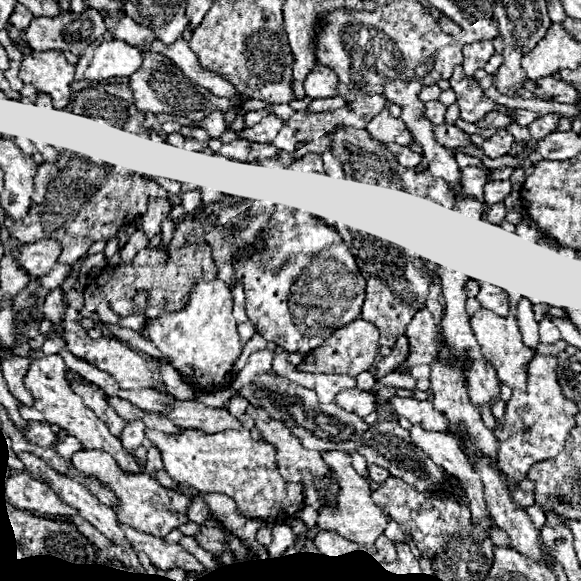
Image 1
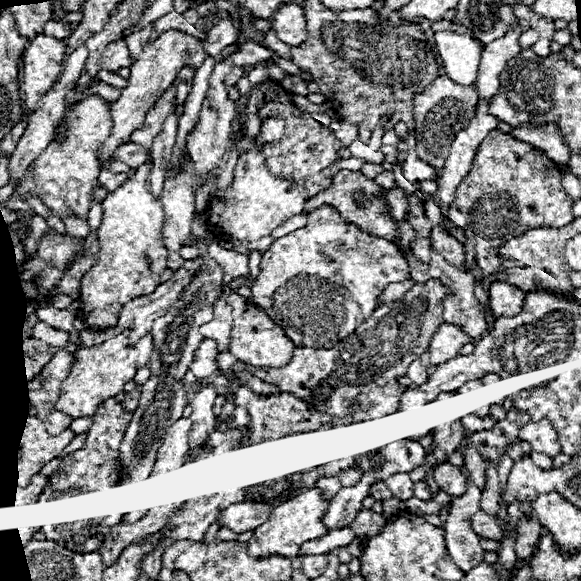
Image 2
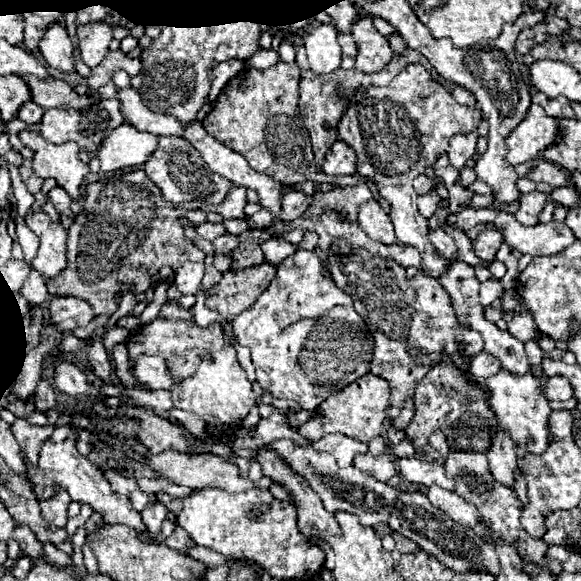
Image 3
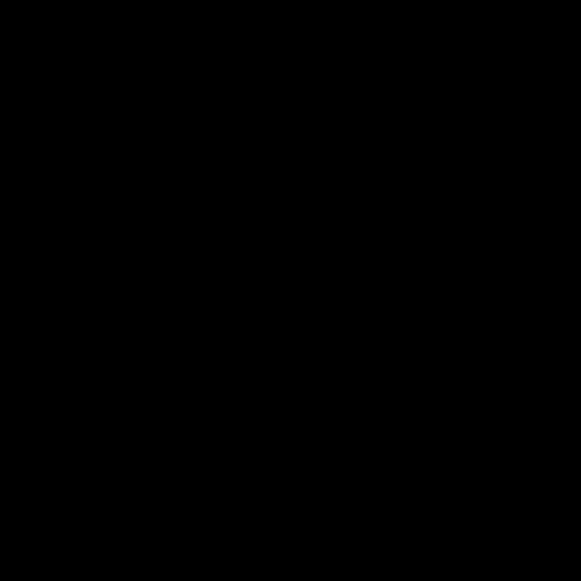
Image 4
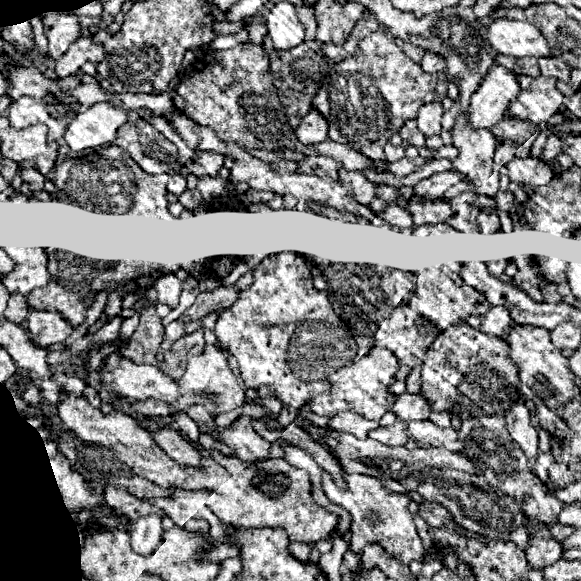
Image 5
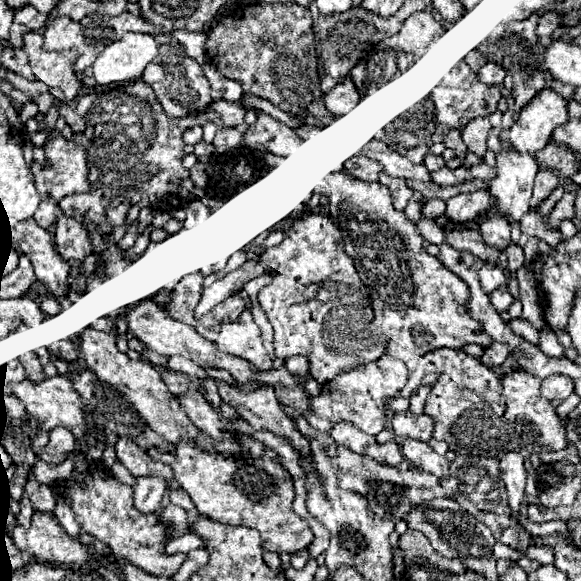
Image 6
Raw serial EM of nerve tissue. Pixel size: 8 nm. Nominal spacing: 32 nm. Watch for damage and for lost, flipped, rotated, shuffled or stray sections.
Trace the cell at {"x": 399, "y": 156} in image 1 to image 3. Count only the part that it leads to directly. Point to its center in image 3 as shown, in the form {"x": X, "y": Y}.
{"x": 407, "y": 257}

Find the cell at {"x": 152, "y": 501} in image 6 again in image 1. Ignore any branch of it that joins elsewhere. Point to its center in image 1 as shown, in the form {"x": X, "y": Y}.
{"x": 131, "y": 437}

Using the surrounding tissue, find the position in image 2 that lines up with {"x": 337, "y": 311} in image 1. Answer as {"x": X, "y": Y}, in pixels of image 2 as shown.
{"x": 295, "y": 324}

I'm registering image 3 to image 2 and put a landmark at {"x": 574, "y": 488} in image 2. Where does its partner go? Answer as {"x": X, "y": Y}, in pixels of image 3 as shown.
{"x": 507, "y": 121}

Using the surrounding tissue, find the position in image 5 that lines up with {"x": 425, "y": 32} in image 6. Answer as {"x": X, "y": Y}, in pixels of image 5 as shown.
{"x": 380, "y": 51}

